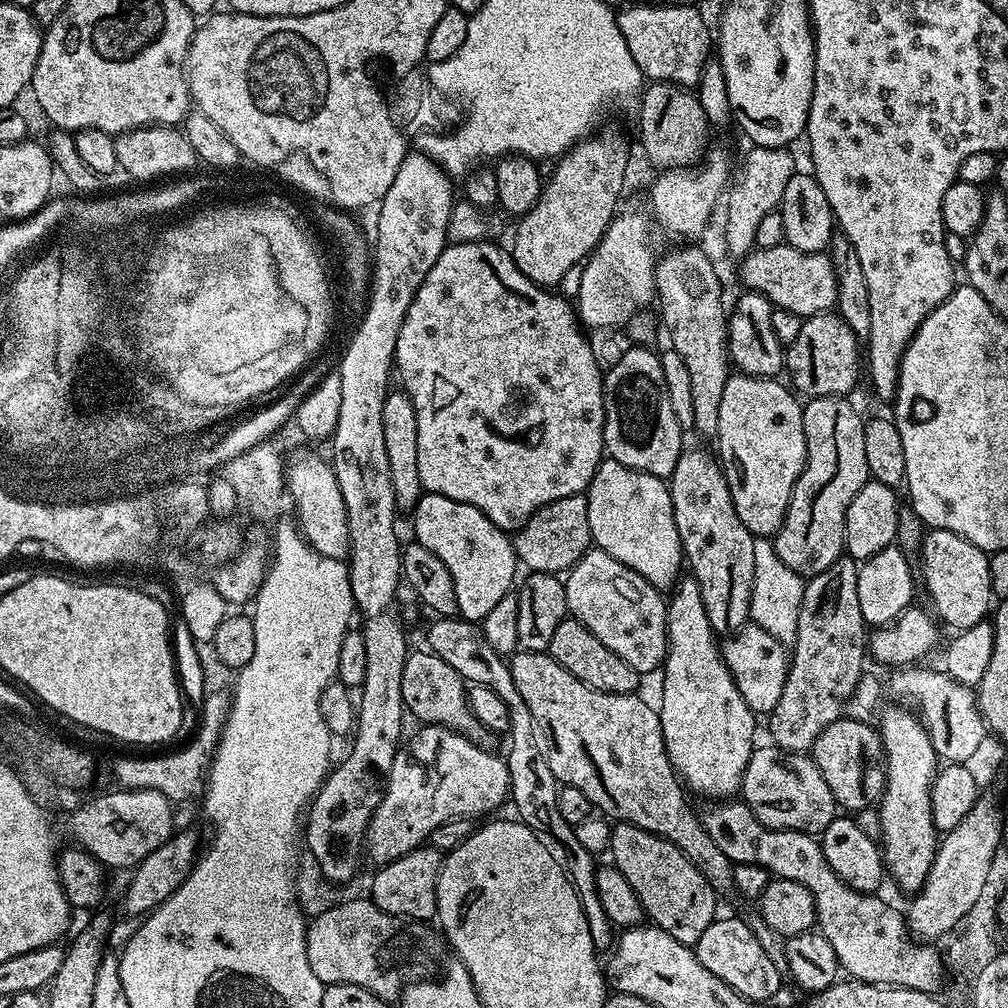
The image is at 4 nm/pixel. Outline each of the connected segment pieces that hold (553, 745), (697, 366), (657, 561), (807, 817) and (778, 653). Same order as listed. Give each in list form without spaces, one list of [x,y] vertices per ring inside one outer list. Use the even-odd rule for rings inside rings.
[[[517,651],[511,657],[510,667],[514,686],[518,686],[518,694],[522,694],[526,706],[530,706],[536,731],[542,737],[548,765],[557,782],[561,785],[572,784],[582,790],[593,809],[600,811],[601,808],[605,817],[633,824],[678,846],[678,850],[686,854],[689,862],[700,871],[702,878],[710,882],[717,894],[731,893],[734,888],[733,862],[726,858],[726,854],[722,854],[722,850],[718,850],[714,838],[706,834],[703,819],[698,812],[696,816],[695,810],[688,805],[689,793],[672,769],[672,763],[666,754],[659,711],[653,705],[651,708],[640,694],[614,694],[586,686],[547,652]]]
[[[680,246],[677,252],[672,252],[668,257],[661,259],[656,266],[656,295],[655,299],[660,300],[660,316],[659,319],[662,321],[664,319],[664,324],[668,327],[668,336],[672,339],[672,344],[670,344],[671,351],[682,354],[682,362],[686,362],[686,370],[690,370],[690,387],[692,400],[694,401],[694,422],[692,423],[692,428],[695,431],[700,431],[702,435],[708,436],[708,438],[715,437],[716,431],[718,430],[718,409],[722,406],[722,390],[726,390],[726,382],[730,375],[730,361],[728,359],[728,318],[730,315],[729,309],[724,308],[724,292],[720,289],[720,276],[716,273],[716,268],[712,265],[712,260],[703,252],[702,249],[696,248],[700,246]]]
[[[605,458],[588,483],[586,495],[593,545],[610,554],[610,558],[618,558],[622,566],[630,566],[650,586],[658,590],[675,589],[685,558],[674,522],[671,487],[661,477]]]
[[[757,747],[746,766],[742,785],[743,803],[767,828],[806,832],[819,837],[838,816],[838,805],[834,794],[830,794],[830,786],[826,786],[826,778],[822,778],[811,755],[767,747]]]
[[[749,622],[744,625],[741,632],[737,632],[735,636],[723,641],[722,655],[726,666],[732,672],[732,681],[738,686],[742,698],[746,698],[746,706],[750,706],[750,710],[757,714],[771,714],[774,706],[778,706],[778,698],[782,698],[782,686],[786,686],[788,681],[789,649],[780,644],[778,638],[766,634],[766,630],[762,630],[762,626]]]

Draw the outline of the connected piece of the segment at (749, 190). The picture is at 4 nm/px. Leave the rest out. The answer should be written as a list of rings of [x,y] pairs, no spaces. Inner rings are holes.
[[[749,147],[749,152],[744,156],[744,165],[740,168],[740,173],[735,173],[734,179],[731,181],[730,187],[726,192],[726,204],[728,200],[728,229],[724,232],[724,244],[728,247],[728,252],[735,258],[743,258],[749,252],[756,248],[756,239],[754,238],[754,230],[758,230],[758,222],[762,222],[762,218],[766,218],[766,214],[777,211],[780,206],[780,199],[786,190],[786,182],[790,182],[790,178],[798,170],[798,164],[794,157],[788,153],[787,147],[782,148],[757,148]]]

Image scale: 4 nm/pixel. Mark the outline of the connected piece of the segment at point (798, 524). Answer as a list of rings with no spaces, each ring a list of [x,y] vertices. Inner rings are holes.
[[[818,396],[803,405],[808,463],[796,479],[784,526],[774,537],[778,558],[799,576],[822,574],[844,552],[846,510],[870,479],[862,443],[865,421],[839,396]]]

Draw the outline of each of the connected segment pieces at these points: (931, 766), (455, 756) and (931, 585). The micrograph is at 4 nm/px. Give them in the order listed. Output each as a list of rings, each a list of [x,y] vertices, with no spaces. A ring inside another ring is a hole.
[[[903,706],[892,707],[896,708],[887,709],[885,707],[878,720],[878,731],[883,752],[882,764],[888,767],[884,772],[884,796],[882,792],[878,800],[881,818],[879,843],[882,845],[887,875],[891,879],[893,876],[908,891],[908,894],[915,894],[924,885],[924,879],[928,876],[930,866],[934,862],[938,843],[938,833],[930,814],[930,790],[932,789],[932,779],[936,777],[938,771],[938,757],[928,737],[928,731],[920,723],[920,717]]]
[[[424,726],[419,729],[421,732],[416,732],[412,737],[409,735],[403,741],[402,747],[396,751],[394,762],[390,766],[390,774],[388,781],[384,783],[384,796],[380,800],[380,805],[374,810],[372,821],[368,823],[368,834],[366,837],[366,856],[367,859],[373,860],[373,865],[379,866],[382,864],[389,864],[398,858],[402,858],[402,854],[410,854],[410,850],[421,847],[427,841],[428,836],[434,830],[438,830],[438,826],[442,826],[451,820],[462,820],[465,818],[477,818],[483,812],[492,812],[500,803],[507,801],[510,796],[510,774],[508,773],[508,765],[503,755],[495,756],[494,753],[488,752],[489,750],[483,744],[475,744],[464,736],[461,732],[451,732],[448,728],[439,726]]]
[[[934,528],[923,533],[918,555],[920,555],[918,572],[919,575],[920,572],[924,575],[922,588],[928,591],[928,596],[936,607],[935,615],[941,621],[944,619],[952,630],[978,626],[978,622],[985,620],[993,611],[994,597],[990,586],[989,553],[974,546],[974,542],[966,542],[966,538],[950,530]]]

